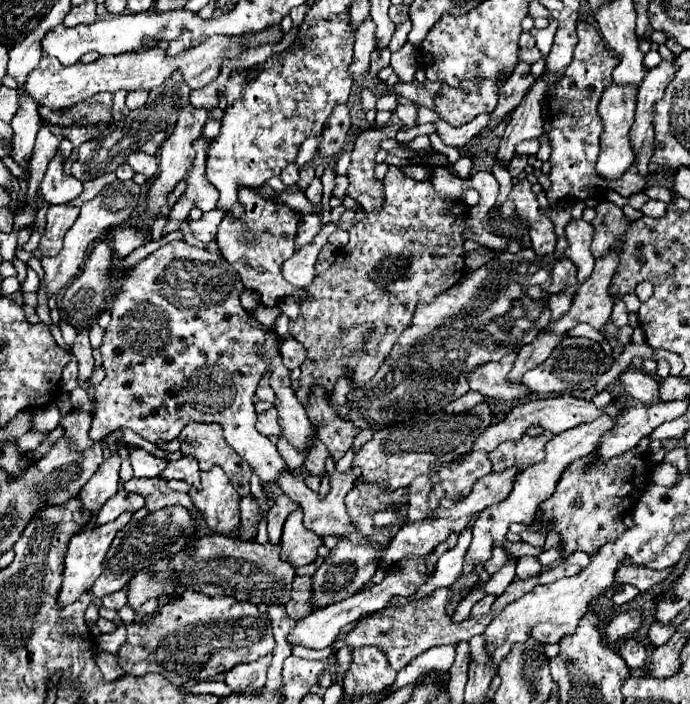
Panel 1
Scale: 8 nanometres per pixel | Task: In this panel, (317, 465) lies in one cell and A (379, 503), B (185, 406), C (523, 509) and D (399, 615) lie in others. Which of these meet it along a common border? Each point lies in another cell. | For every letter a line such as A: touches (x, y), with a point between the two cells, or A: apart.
A: apart
B: touches (325, 463)
C: apart
D: apart

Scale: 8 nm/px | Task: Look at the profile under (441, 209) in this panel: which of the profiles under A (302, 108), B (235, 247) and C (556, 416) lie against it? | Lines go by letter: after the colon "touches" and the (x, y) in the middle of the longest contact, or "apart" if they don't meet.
A: apart
B: touches (305, 295)
C: apart

